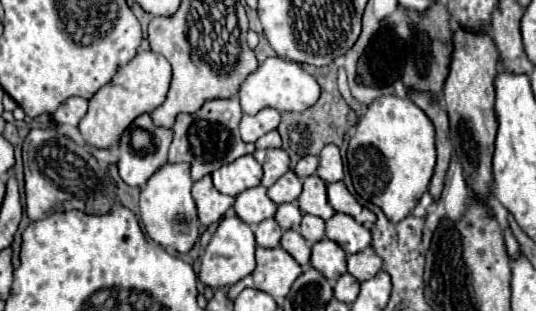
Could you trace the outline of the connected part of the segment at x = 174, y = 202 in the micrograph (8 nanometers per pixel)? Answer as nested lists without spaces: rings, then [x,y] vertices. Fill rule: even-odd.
[[[165,163],[165,167],[159,167],[149,177],[139,195],[141,221],[147,235],[159,245],[175,249],[177,253],[187,253],[199,237],[199,219],[191,197],[191,185],[193,179],[189,175],[189,163]]]

